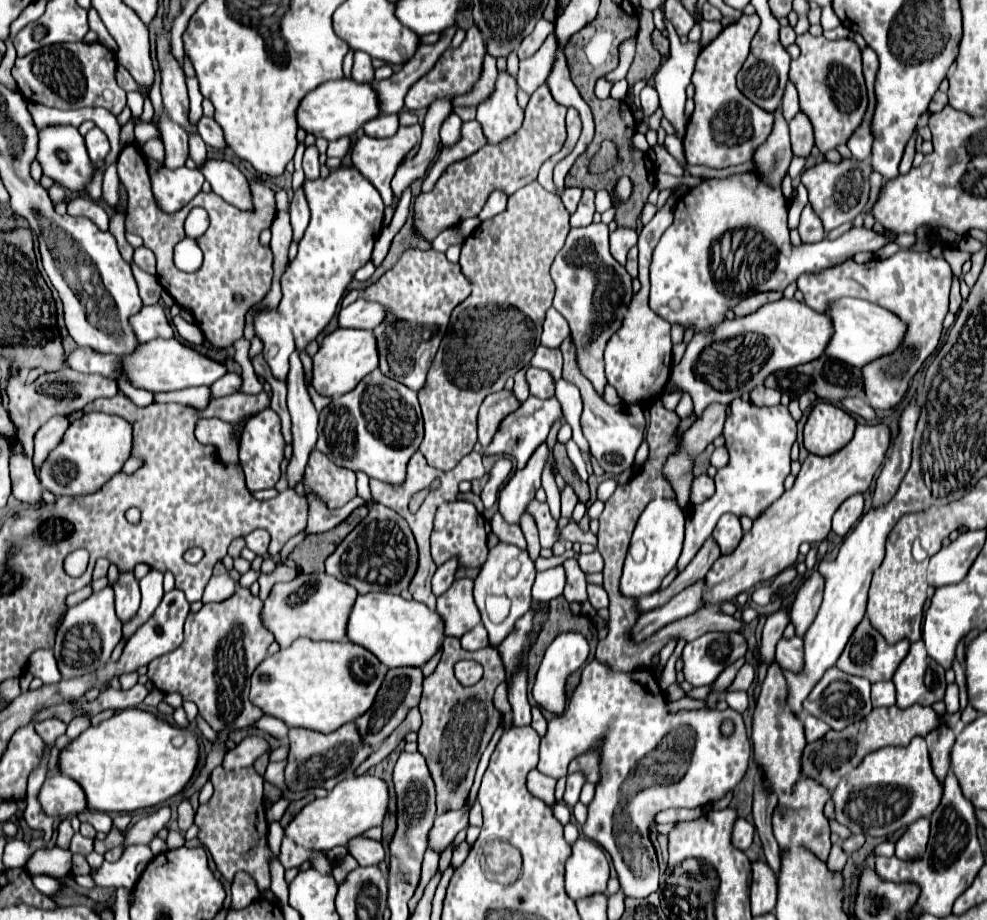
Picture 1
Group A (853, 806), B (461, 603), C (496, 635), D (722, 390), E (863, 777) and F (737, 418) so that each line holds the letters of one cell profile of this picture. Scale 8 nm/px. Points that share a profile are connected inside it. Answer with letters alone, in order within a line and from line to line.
A E
B
C
D
F

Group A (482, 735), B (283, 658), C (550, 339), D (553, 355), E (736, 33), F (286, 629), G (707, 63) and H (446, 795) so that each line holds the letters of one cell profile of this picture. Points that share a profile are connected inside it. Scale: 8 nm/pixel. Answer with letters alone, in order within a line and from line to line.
A H
B
C
D
E G
F

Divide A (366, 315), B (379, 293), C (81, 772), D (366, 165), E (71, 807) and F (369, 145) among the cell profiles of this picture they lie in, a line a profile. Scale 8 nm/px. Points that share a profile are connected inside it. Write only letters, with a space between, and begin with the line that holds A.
A
B
C
D F
E

